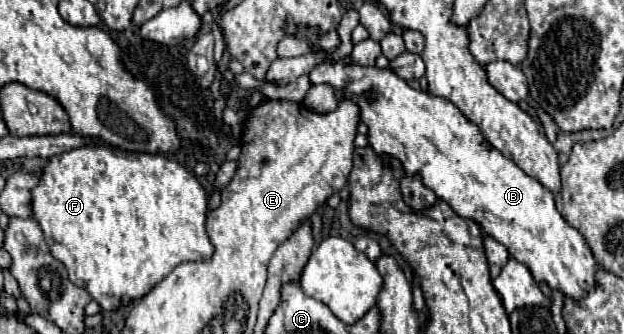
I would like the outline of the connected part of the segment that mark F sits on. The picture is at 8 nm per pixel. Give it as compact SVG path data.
M87 144L63 154L53 156L47 166L43 168L43 176L39 186L33 190L33 218L39 222L45 240L51 248L51 254L61 260L69 272L69 280L81 288L85 288L93 300L99 302L101 310L117 310L129 302L135 302L139 298L143 298L157 282L161 282L169 270L173 270L177 264L185 262L185 260L211 260L215 246L211 244L207 230L205 230L205 216L207 216L207 194L203 190L203 186L199 184L199 180L187 172L177 160L171 160L167 156L161 154L133 154L133 152L125 152L119 148L111 148L105 144Z

